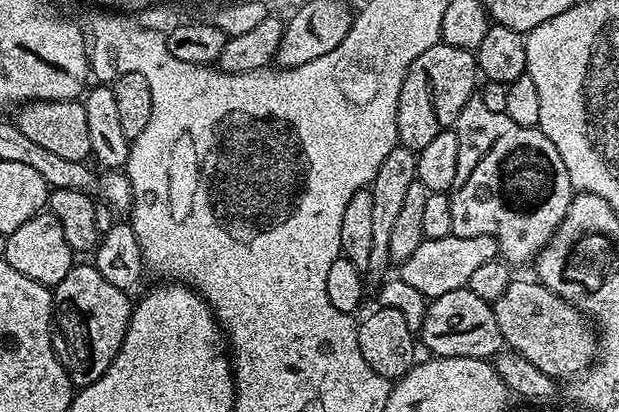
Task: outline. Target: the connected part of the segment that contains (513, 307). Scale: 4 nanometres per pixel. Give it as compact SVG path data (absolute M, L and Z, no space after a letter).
M516 277L509 288L505 288L501 300L493 305L497 328L501 328L506 349L516 350L521 356L525 356L525 360L529 360L529 364L541 368L541 372L545 372L550 378L574 379L594 363L597 357L596 327L587 315L573 308L573 304L561 300L561 296L545 288L539 281L526 282L525 279Z

